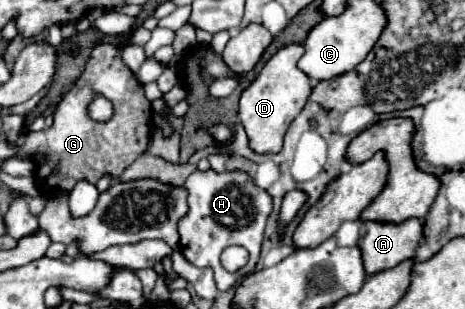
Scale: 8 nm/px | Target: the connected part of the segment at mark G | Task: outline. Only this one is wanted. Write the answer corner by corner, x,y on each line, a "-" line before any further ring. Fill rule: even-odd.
101,44
93,50
85,72
79,76
79,80
73,84
73,88
63,96
63,100
57,106
55,112
55,122
41,130
41,132
31,132
25,136
25,142
17,150
19,160
31,160
33,156
43,156
43,162
37,164
37,180
39,186
45,192
71,192
73,186
81,180
87,180
89,184
97,184
101,176
109,176
111,180
117,180
127,166
131,166
147,148
149,148
149,136
151,136
151,102
143,94
143,86
139,80
133,76
133,72
121,62
121,48
111,46
111,44
-
89,90
99,90
105,98
109,98
115,106
115,114
109,122
93,122
87,116
87,94

